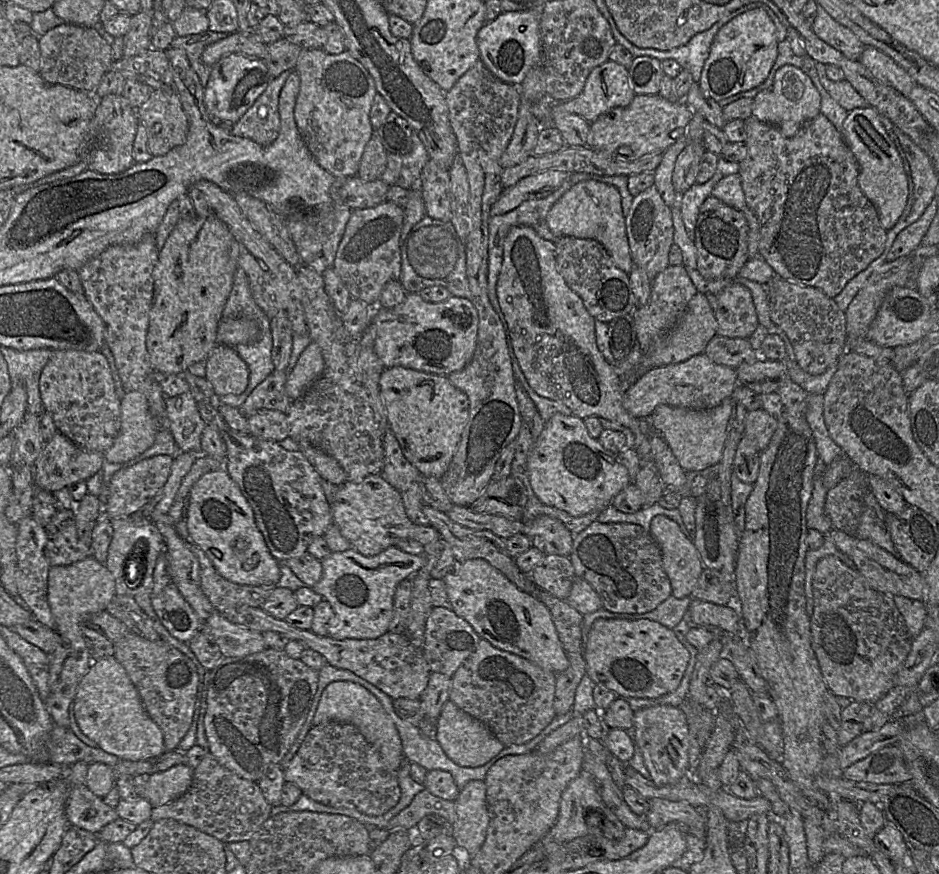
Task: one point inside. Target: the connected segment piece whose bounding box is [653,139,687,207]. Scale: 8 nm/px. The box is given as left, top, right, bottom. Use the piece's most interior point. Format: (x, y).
(663, 173)

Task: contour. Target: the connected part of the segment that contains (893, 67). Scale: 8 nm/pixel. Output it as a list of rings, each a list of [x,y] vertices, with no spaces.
[[[865,46],[859,61],[881,83],[908,97],[916,85],[912,77],[891,57],[873,46]]]

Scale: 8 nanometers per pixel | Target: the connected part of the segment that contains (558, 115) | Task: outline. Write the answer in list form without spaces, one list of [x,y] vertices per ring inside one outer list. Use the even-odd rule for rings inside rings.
[[[554,106],[551,110],[551,121],[567,146],[588,146],[590,124],[581,116]]]

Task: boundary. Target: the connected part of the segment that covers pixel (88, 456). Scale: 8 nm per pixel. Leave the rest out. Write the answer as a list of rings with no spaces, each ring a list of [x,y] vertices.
[[[57,431],[52,439],[45,443],[33,467],[35,486],[53,493],[77,482],[86,481],[102,469],[104,459],[104,454],[86,451]]]

